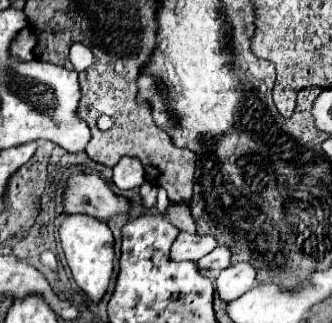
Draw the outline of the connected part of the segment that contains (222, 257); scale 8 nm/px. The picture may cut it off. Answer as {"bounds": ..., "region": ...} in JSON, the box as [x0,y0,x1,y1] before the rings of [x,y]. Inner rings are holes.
{"bounds":[197,247,231,271],"region":[[[217,247],[209,255],[199,259],[197,267],[199,267],[199,271],[221,271],[221,269],[225,269],[229,265],[229,259],[231,259],[229,249]]]}

